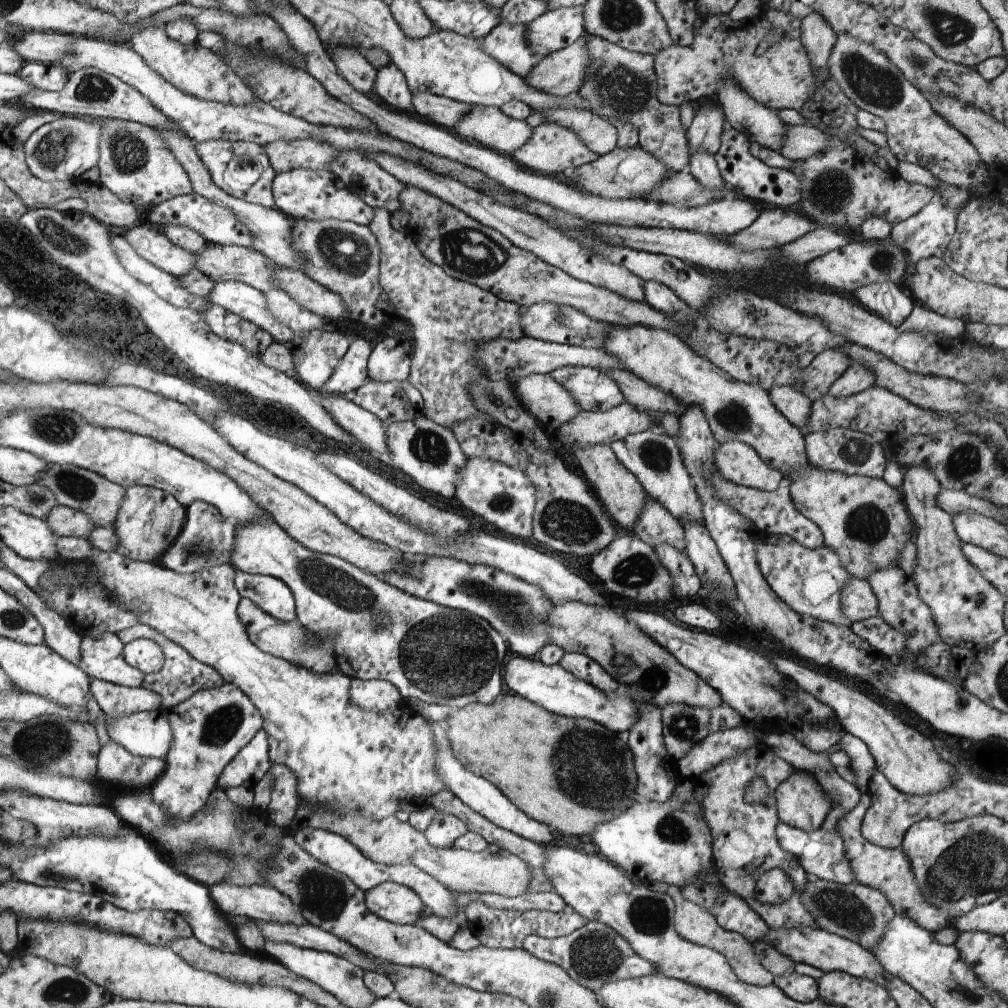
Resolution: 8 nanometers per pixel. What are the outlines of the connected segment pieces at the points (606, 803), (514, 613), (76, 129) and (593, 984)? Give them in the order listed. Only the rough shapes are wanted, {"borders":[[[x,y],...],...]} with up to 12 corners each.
{"borders":[[[506,694],[446,720],[528,817],[589,837],[640,797],[598,722]],[[404,556],[387,584],[485,619],[518,656],[552,642],[538,586],[451,557]],[[65,115],[24,143],[42,181],[99,164],[104,119]],[[599,921],[523,948],[596,992],[658,973]]]}

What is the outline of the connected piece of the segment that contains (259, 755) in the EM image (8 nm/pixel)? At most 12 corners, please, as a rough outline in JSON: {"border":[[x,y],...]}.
{"border":[[269,736],[255,739],[224,768],[217,788],[253,790],[270,770]]}

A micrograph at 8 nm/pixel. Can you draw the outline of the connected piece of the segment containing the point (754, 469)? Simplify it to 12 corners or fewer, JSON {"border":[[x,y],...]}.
{"border":[[751,445],[718,446],[716,469],[726,481],[776,491],[784,475]]}

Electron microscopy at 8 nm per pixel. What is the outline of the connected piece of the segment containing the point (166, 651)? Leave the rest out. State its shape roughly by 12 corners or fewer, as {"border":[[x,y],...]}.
{"border":[[149,625],[121,631],[124,644],[142,638],[163,649],[166,666],[143,687],[168,710],[197,691],[225,684],[218,670]]}

